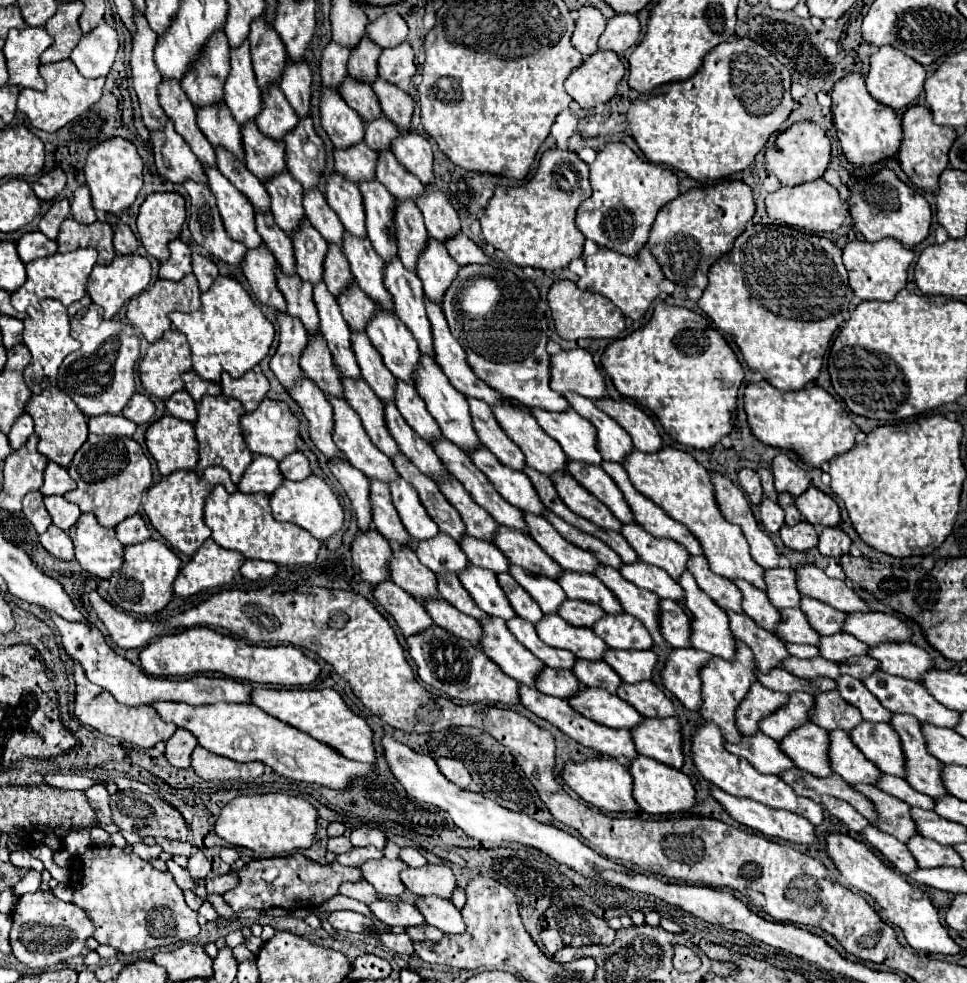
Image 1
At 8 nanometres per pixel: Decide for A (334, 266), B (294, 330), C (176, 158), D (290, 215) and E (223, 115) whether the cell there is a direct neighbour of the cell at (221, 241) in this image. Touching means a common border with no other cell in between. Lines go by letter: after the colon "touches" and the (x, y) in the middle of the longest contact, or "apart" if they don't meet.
A: apart
B: apart
C: touches (194, 180)
D: apart
E: apart

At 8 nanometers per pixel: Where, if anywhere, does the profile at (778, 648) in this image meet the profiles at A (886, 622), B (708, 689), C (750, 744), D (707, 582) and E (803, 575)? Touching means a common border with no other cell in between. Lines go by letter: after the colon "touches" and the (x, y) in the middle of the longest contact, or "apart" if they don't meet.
A: apart
B: touches (750, 649)
C: apart
D: touches (734, 611)
E: apart

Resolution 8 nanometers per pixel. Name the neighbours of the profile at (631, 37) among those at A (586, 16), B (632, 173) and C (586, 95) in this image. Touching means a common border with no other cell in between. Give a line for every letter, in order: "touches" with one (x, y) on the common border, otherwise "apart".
A: touches (600, 34)
B: apart
C: touches (609, 49)

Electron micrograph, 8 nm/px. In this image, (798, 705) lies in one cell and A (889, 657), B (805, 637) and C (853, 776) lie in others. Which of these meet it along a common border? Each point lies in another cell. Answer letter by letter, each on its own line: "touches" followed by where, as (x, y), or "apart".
A: apart
B: apart
C: apart

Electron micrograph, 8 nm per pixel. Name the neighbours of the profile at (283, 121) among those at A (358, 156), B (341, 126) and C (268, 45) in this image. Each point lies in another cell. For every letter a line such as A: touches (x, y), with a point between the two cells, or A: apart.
A: apart
B: apart
C: touches (269, 85)

